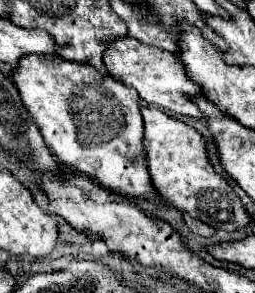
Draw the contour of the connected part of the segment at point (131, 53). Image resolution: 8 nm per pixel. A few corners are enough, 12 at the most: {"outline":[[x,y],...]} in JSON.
{"outline":[[129,35],[107,43],[109,75],[161,111],[201,115],[177,55]]}

